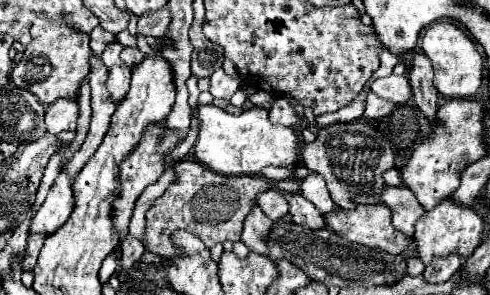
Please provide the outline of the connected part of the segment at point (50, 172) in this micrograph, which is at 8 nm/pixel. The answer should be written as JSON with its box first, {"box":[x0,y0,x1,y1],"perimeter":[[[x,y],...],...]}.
{"box":[35,142,69,208],"perimeter":[[[67,142],[57,153],[55,156],[49,160],[49,164],[47,164],[47,168],[45,168],[45,174],[43,174],[43,180],[41,180],[41,186],[39,186],[39,190],[37,190],[37,200],[35,200],[35,208],[45,200],[45,196],[47,196],[47,192],[49,192],[49,188],[53,186],[53,180],[59,176],[59,172],[61,172],[61,160],[63,154],[69,148],[69,142]]]}

